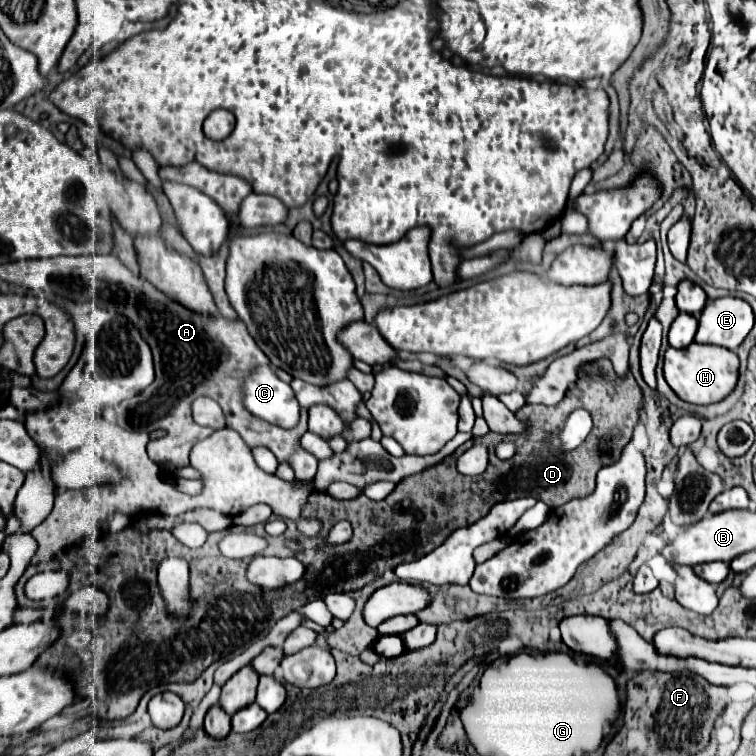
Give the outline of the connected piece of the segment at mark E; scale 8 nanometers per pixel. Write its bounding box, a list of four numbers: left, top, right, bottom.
[695,296,755,352]

